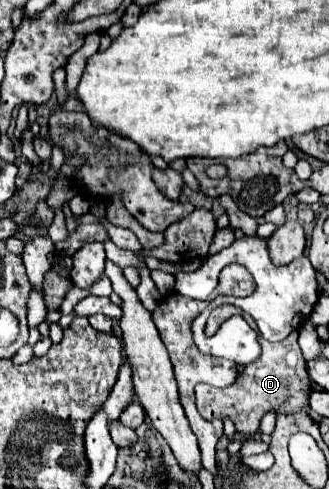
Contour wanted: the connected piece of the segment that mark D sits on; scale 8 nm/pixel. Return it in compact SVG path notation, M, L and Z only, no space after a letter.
M293 331L285 341L279 343L269 343L259 335L259 343L263 347L263 353L259 355L259 359L243 367L243 371L239 373L237 381L231 387L217 389L205 383L195 385L195 401L203 419L215 419L215 417L223 419L223 415L227 415L233 419L237 433L249 435L259 432L261 417L271 409L279 413L309 411L305 407L309 399L309 379L305 359L297 343L297 331Z

